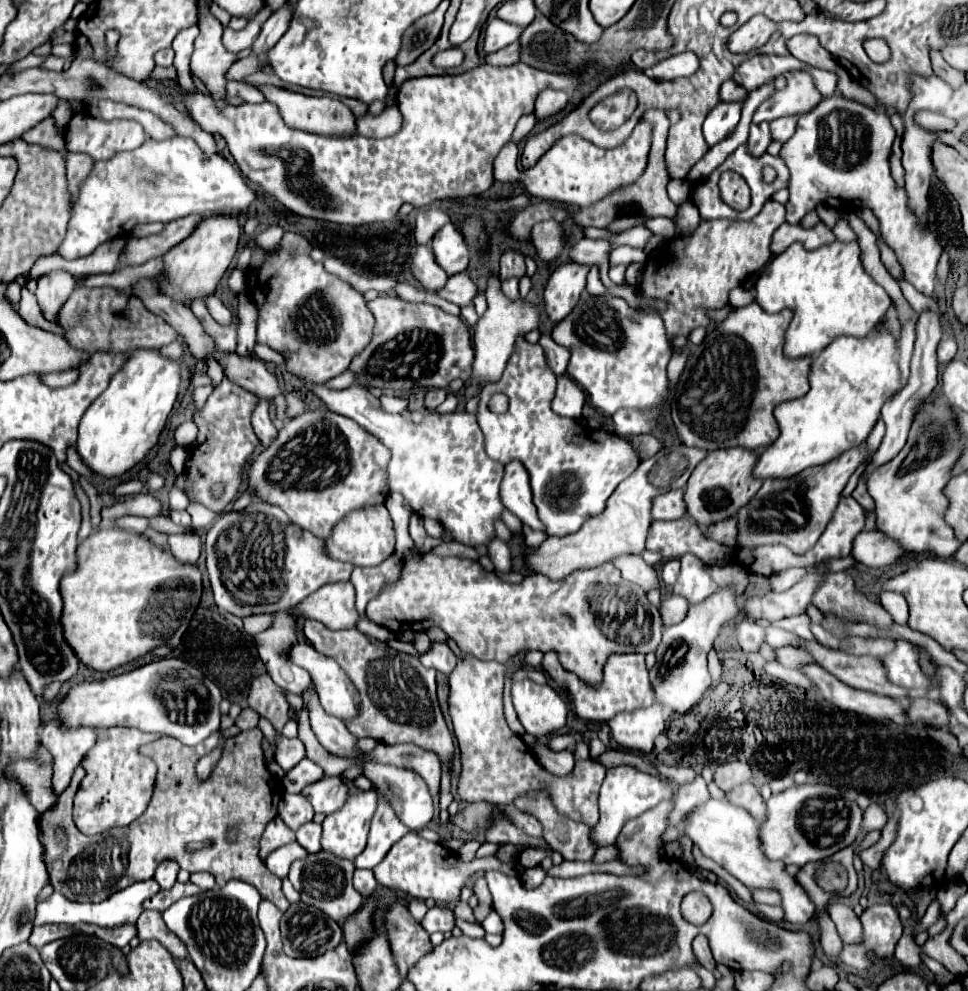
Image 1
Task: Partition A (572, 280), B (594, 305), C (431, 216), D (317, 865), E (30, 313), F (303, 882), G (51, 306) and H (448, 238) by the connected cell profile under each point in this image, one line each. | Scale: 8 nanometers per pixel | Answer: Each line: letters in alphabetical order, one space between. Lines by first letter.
A
B
C
D F
E
G
H

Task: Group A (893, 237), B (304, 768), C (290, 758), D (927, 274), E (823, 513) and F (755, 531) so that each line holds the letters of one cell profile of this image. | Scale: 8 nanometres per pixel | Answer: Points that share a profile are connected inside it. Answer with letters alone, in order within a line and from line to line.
A D
B
C
E F

